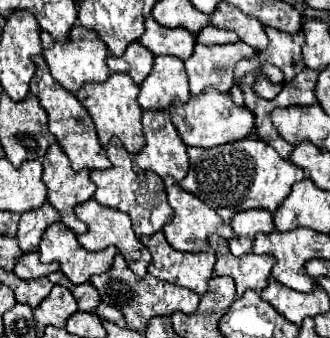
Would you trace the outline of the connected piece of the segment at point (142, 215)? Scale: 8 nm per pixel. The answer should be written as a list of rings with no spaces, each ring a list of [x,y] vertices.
[[[112,138],[110,144],[106,146],[106,156],[112,162],[112,166],[108,170],[92,170],[90,172],[90,178],[96,184],[94,198],[104,206],[126,212],[132,220],[132,230],[136,236],[150,236],[150,234],[158,232],[172,218],[172,208],[166,200],[162,180],[152,172],[136,174],[132,170],[130,154],[126,152],[126,148],[116,138]]]

